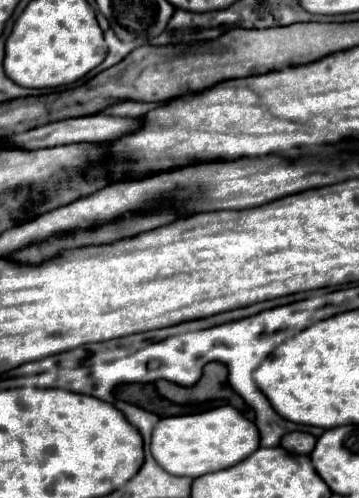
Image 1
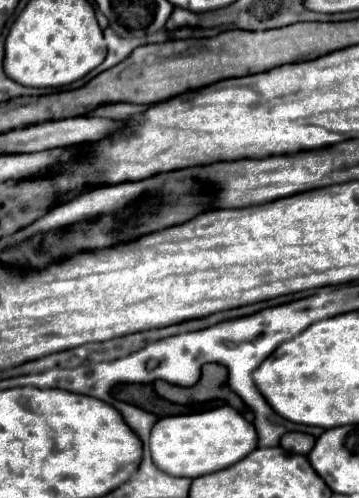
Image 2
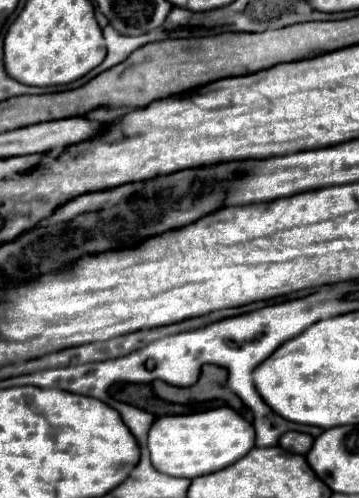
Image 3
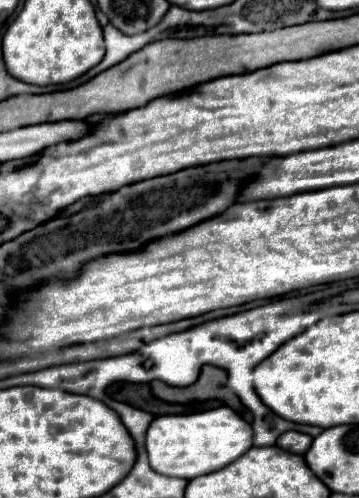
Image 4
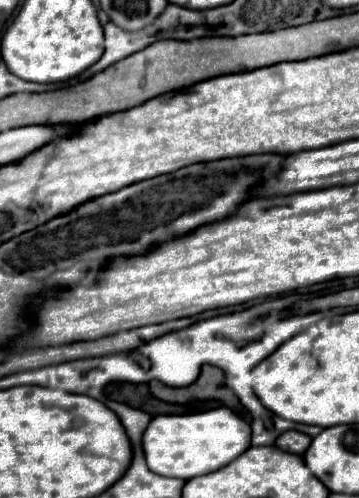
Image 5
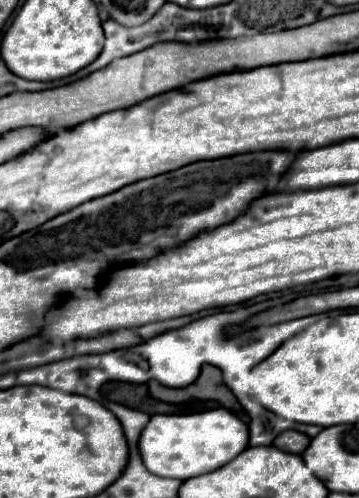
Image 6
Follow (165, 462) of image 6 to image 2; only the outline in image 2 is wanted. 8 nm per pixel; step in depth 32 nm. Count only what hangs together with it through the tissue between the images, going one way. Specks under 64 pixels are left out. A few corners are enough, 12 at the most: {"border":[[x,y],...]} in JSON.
{"border":[[232,406],[164,416],[150,452],[166,474],[198,478],[254,448]]}

